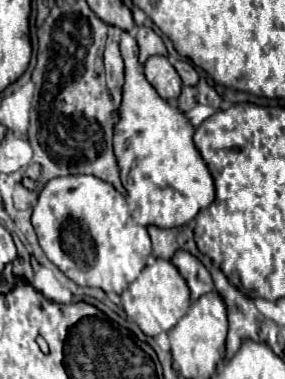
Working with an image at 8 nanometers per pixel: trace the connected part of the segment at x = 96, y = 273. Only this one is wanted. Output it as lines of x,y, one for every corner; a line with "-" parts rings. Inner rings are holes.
95,175
51,179
39,195
31,221
47,259
83,287
121,293
137,279
151,255
149,233
133,221
127,199

